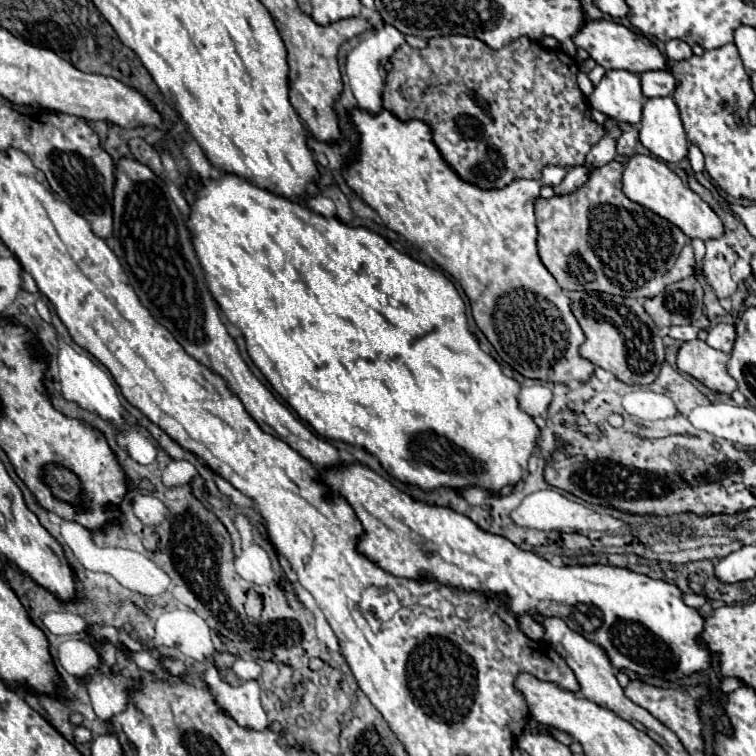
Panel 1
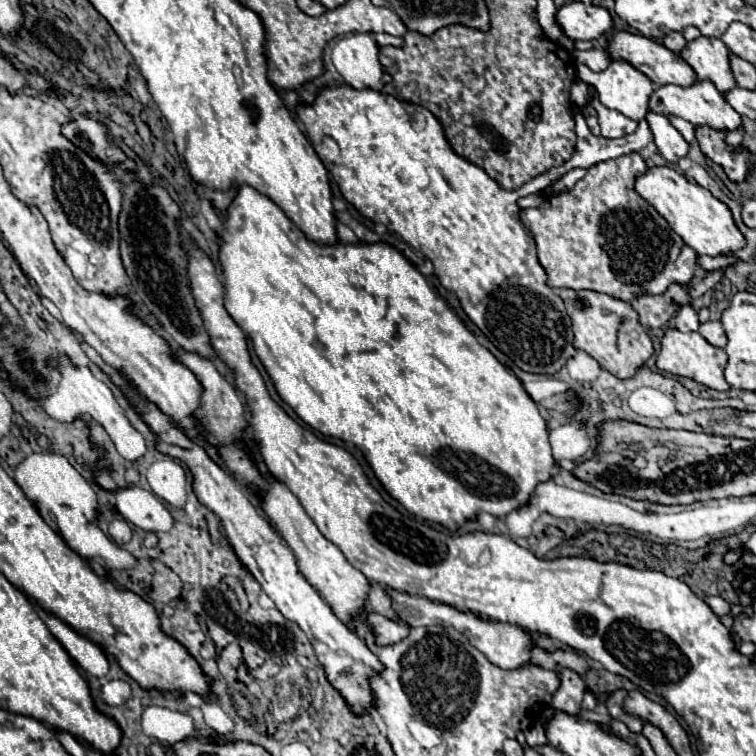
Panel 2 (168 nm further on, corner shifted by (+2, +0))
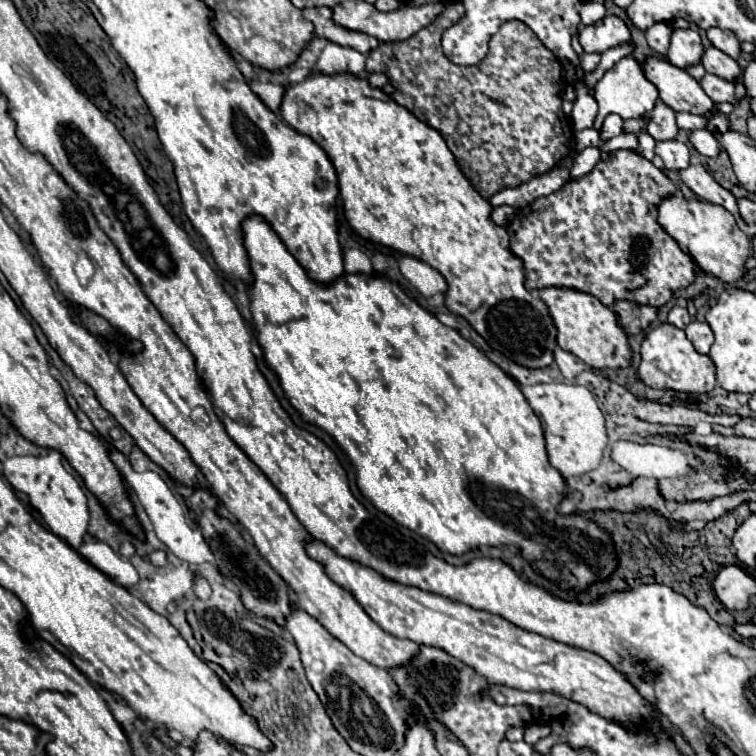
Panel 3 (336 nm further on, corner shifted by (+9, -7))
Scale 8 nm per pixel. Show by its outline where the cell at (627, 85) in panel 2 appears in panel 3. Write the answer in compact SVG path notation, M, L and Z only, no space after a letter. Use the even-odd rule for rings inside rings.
M624 57L620 59L610 71L604 73L604 77L594 85L594 99L598 101L598 115L596 115L596 130L600 130L602 121L606 119L606 115L610 113L616 113L620 115L624 121L626 119L638 119L642 115L648 115L652 113L654 109L654 103L658 99L658 91L656 87L644 77L642 73L642 67L636 59L630 59L630 57Z

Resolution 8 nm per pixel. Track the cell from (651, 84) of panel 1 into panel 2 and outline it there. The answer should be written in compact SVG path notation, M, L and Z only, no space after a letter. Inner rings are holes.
M711 80L697 82L689 88L681 88L673 84L659 86L649 98L649 110L659 112L659 114L675 114L679 118L685 118L693 126L707 126L707 128L715 128L723 132L733 132L741 128L741 116L725 102L723 94L715 88L715 84L711 84Z

